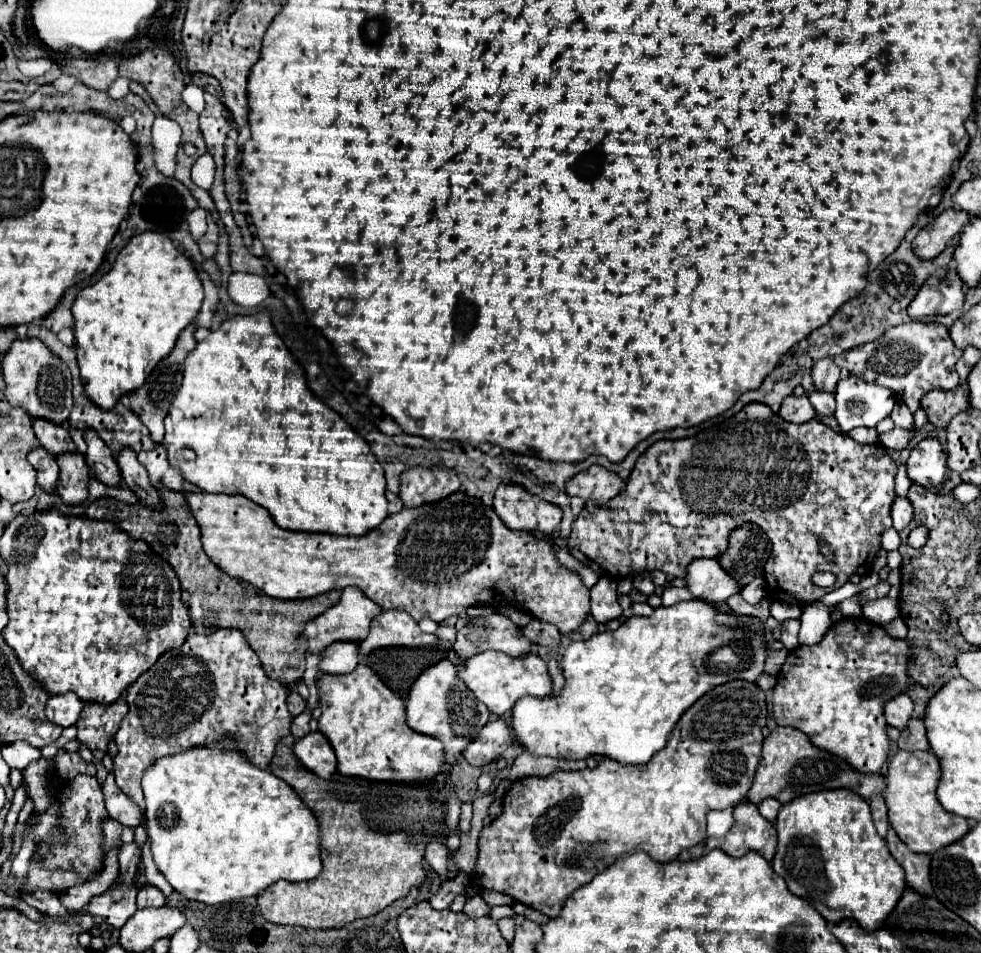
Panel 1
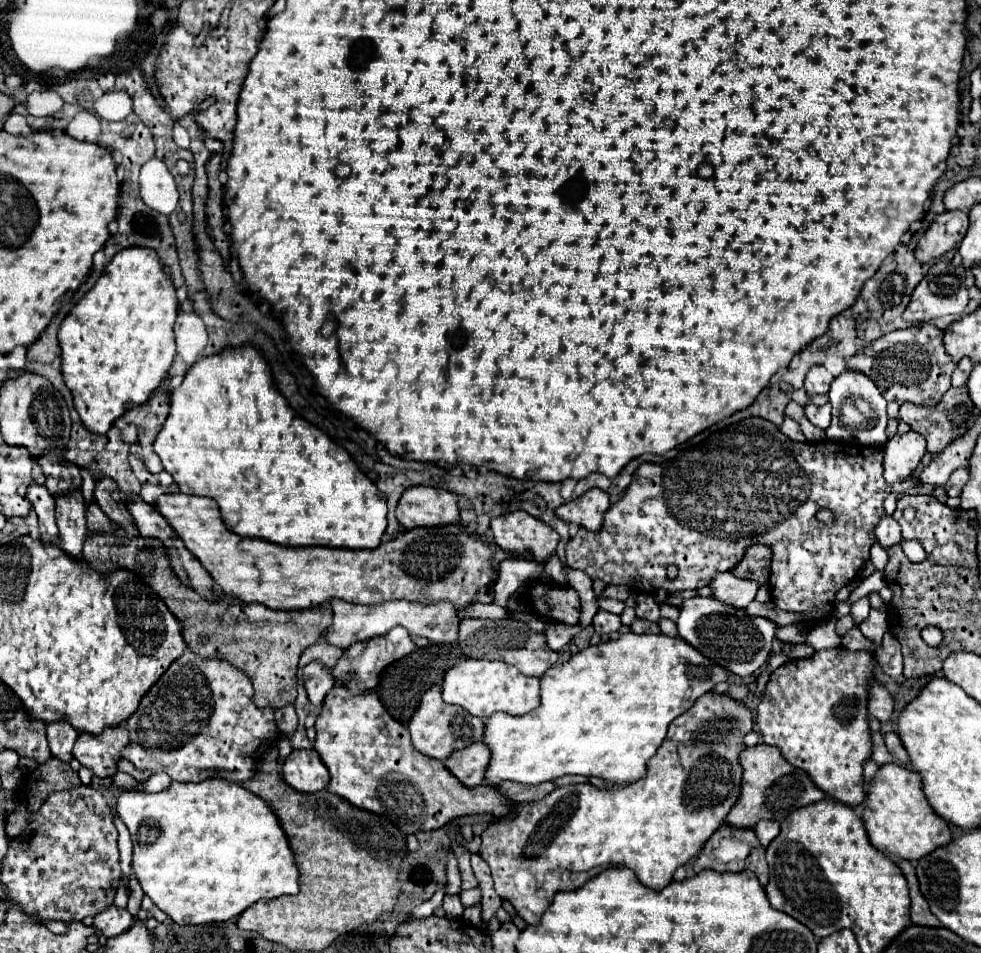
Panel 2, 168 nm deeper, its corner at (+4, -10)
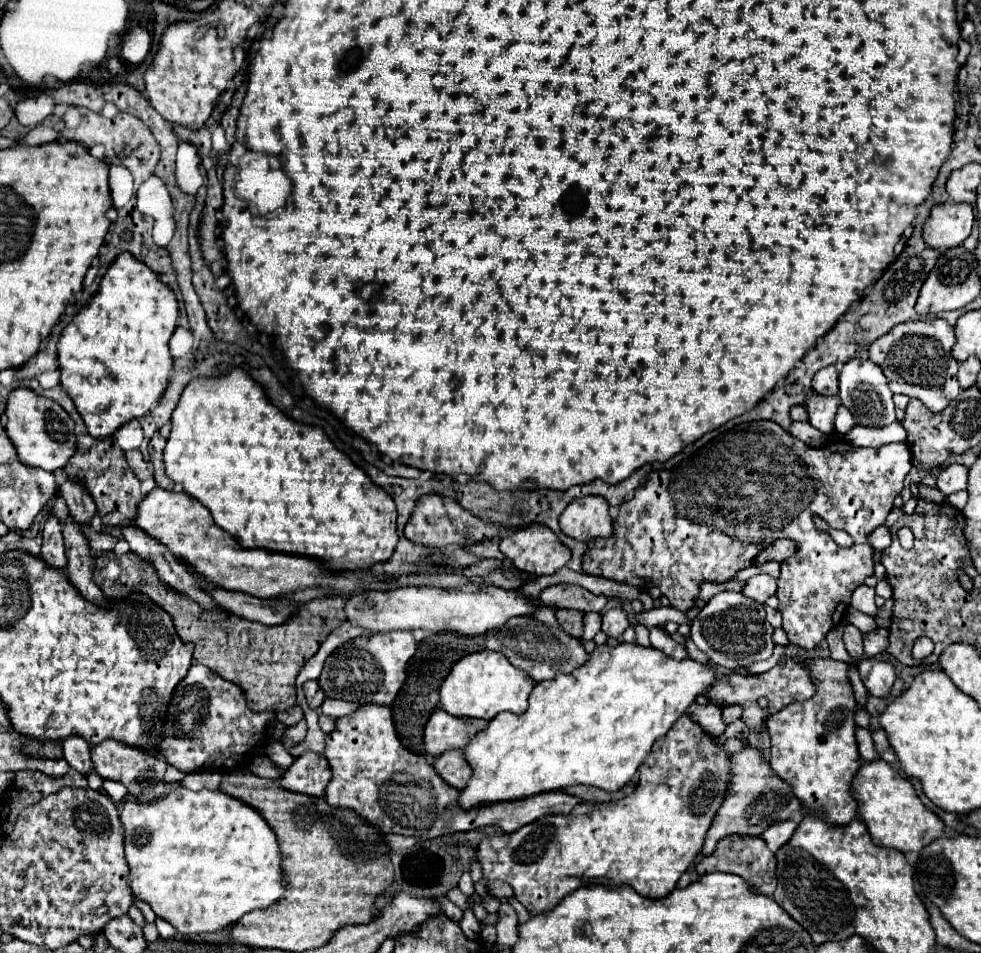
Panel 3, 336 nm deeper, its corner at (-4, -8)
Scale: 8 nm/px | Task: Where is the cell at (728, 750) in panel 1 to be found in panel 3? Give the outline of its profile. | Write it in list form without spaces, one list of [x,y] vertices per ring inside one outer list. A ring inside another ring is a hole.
[[[680,716],[672,730],[668,730],[668,734],[664,738],[658,738],[656,740],[656,746],[652,746],[652,754],[648,754],[648,758],[644,760],[644,766],[640,766],[640,784],[638,788],[622,798],[622,800],[616,800],[616,802],[608,802],[608,804],[592,804],[592,802],[582,802],[578,804],[572,814],[558,814],[558,816],[544,816],[542,820],[538,822],[532,822],[532,824],[526,824],[522,826],[520,830],[512,832],[512,834],[494,834],[494,836],[486,836],[482,838],[480,846],[478,846],[478,862],[482,866],[482,876],[484,880],[504,880],[512,886],[514,890],[514,896],[518,898],[518,902],[534,916],[534,914],[540,914],[540,912],[546,912],[548,910],[548,886],[552,886],[552,876],[556,876],[554,872],[566,872],[570,876],[562,876],[561,878],[568,878],[576,876],[576,878],[582,878],[584,882],[600,882],[600,884],[607,884],[610,887],[616,886],[630,886],[634,888],[640,896],[646,896],[646,898],[664,898],[668,896],[674,888],[676,888],[676,882],[680,880],[680,876],[688,870],[688,866],[694,862],[694,858],[698,856],[702,844],[704,844],[704,836],[712,824],[712,818],[716,814],[716,810],[720,808],[722,800],[724,800],[724,794],[726,794],[726,786],[728,786],[728,780],[730,780],[730,756],[726,752],[722,752],[722,746],[716,744],[708,734],[702,732],[702,728],[698,724],[694,724],[688,716]]]

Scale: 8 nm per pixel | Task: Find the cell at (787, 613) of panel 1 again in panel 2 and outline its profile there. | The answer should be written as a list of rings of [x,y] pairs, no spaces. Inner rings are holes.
[[[688,598],[680,606],[678,616],[678,636],[700,650],[710,660],[718,662],[726,670],[738,676],[750,676],[758,672],[768,662],[768,652],[772,648],[778,624],[762,616],[748,616],[746,610],[720,604],[714,598]]]

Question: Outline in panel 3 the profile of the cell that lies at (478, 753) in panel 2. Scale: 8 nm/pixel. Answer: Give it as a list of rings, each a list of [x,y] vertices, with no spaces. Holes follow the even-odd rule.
[[[450,750],[440,758],[434,758],[432,766],[440,774],[440,778],[444,778],[444,782],[448,782],[456,790],[462,790],[472,776],[472,770],[464,760],[462,750]]]

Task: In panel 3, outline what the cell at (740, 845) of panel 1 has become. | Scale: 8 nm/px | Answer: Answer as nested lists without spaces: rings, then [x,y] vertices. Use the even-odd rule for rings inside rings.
[[[728,836],[724,838],[716,850],[722,850],[724,856],[706,856],[702,858],[698,864],[696,864],[696,872],[700,876],[704,874],[710,874],[710,872],[732,872],[740,878],[744,878],[746,882],[750,882],[750,886],[754,888],[754,892],[758,894],[766,894],[770,896],[776,888],[776,876],[774,876],[774,870],[776,870],[776,856],[768,850],[766,842],[762,838],[754,838],[754,836]]]

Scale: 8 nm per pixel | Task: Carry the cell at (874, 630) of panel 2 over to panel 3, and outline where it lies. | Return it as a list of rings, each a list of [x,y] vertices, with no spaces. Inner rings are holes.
[[[858,586],[854,592],[852,592],[852,600],[850,600],[850,606],[854,610],[860,610],[868,616],[874,616],[878,612],[876,604],[874,604],[874,588],[870,586]]]

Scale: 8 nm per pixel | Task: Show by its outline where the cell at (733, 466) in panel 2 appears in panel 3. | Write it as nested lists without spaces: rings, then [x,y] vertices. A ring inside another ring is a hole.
[[[744,422],[700,448],[694,454],[694,470],[676,468],[650,472],[648,480],[636,488],[634,498],[620,506],[612,536],[596,538],[584,554],[582,568],[586,574],[630,584],[640,590],[658,586],[672,608],[688,612],[700,596],[702,582],[724,584],[740,570],[752,566],[756,556],[774,540],[790,538],[798,544],[798,552],[782,564],[778,578],[778,612],[782,614],[782,628],[788,640],[804,650],[812,650],[820,646],[828,630],[842,622],[854,588],[874,574],[874,552],[868,544],[868,534],[884,524],[910,468],[910,450],[904,442],[880,448],[858,448],[842,440],[828,442],[824,448],[810,448],[792,438],[792,434],[776,422]],[[814,518],[824,520],[826,526],[834,530],[848,532],[854,538],[854,546],[840,548],[826,530],[818,530]]]

